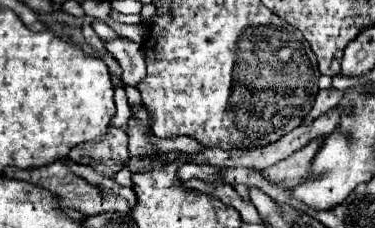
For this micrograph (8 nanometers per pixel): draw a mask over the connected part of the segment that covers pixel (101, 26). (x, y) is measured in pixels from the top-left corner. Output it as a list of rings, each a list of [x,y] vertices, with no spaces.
[[[95,20],[93,22],[93,30],[95,30],[95,34],[103,40],[103,42],[113,42],[113,40],[127,40],[127,38],[123,38],[123,36],[119,36],[109,24],[105,24],[105,22],[101,22],[101,20]]]

